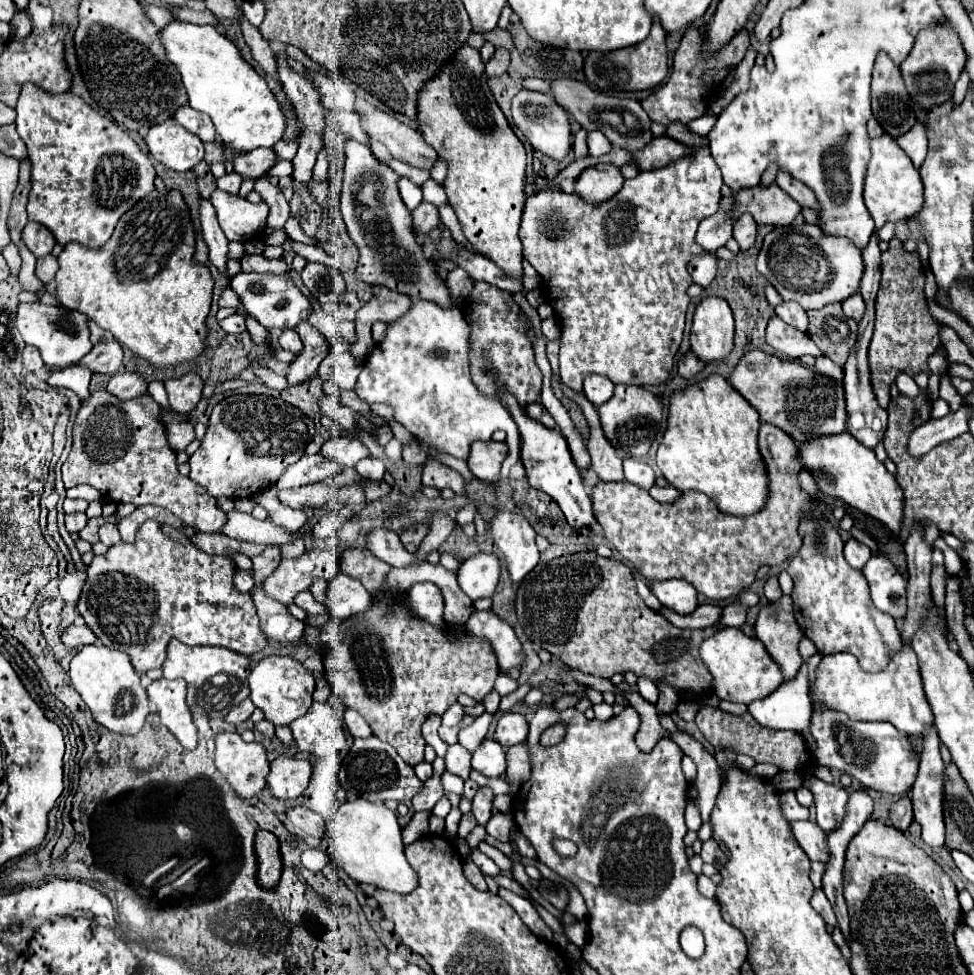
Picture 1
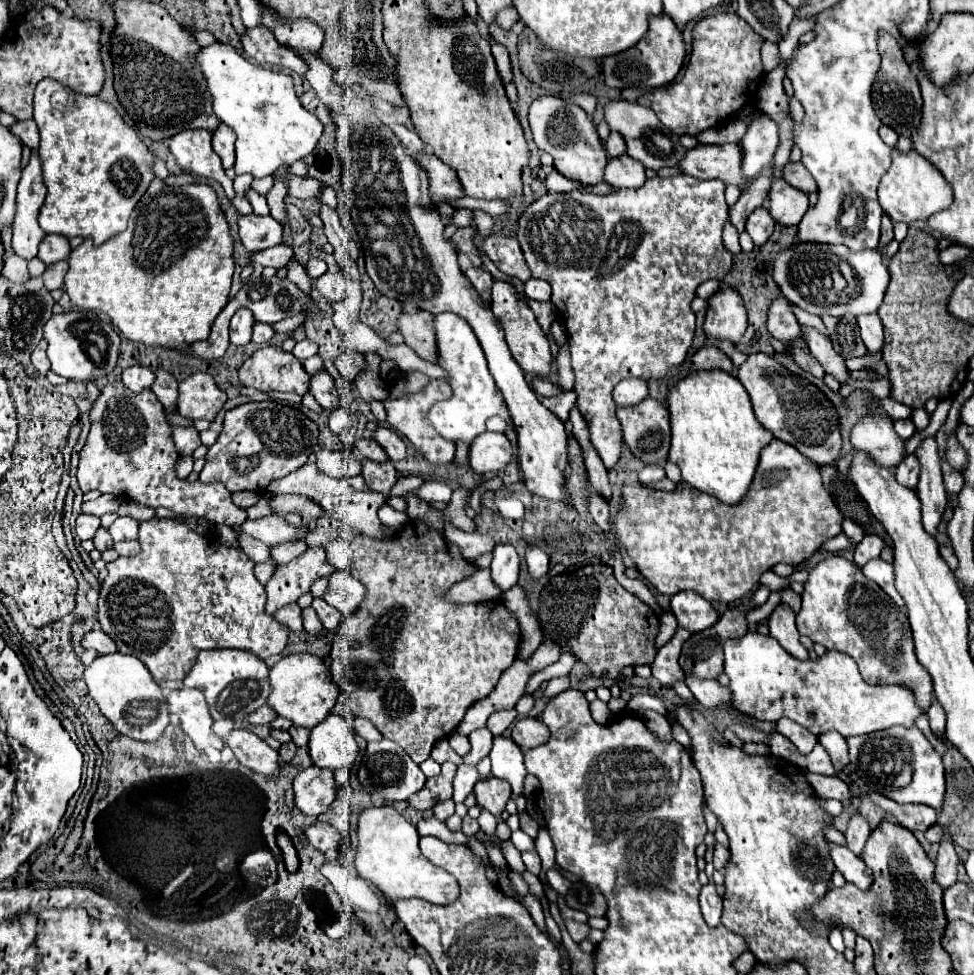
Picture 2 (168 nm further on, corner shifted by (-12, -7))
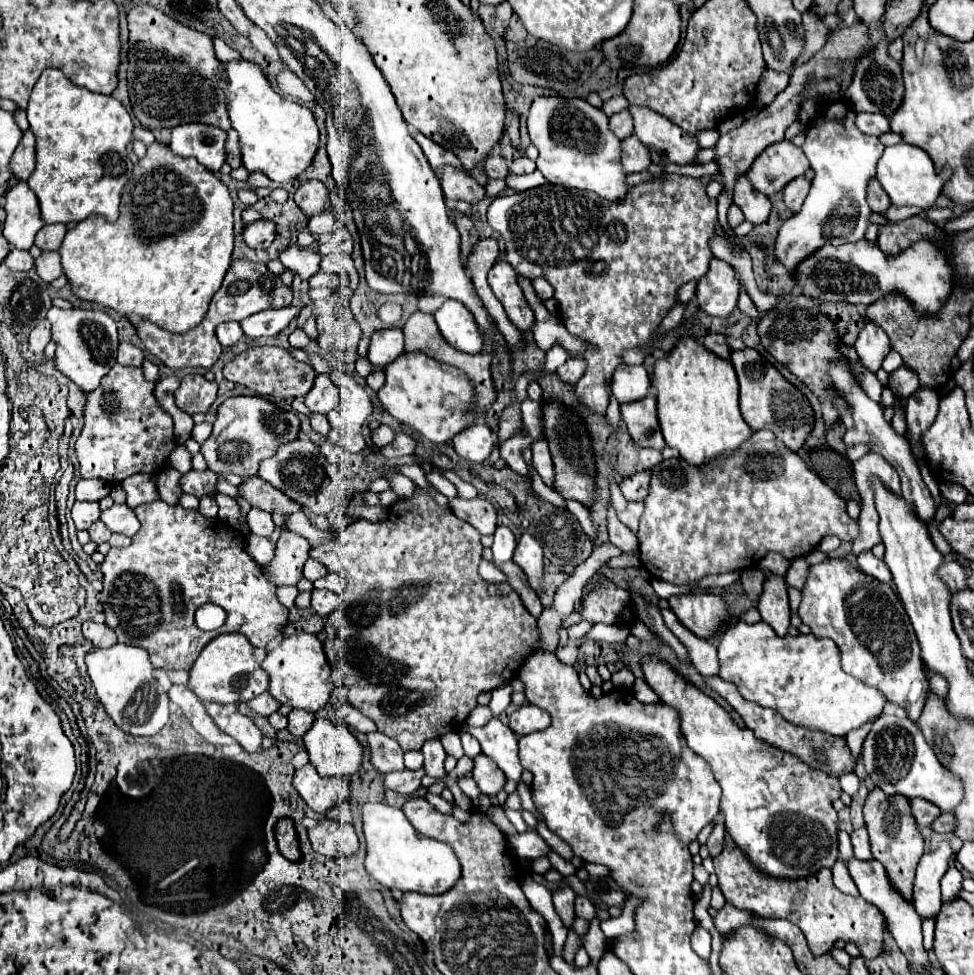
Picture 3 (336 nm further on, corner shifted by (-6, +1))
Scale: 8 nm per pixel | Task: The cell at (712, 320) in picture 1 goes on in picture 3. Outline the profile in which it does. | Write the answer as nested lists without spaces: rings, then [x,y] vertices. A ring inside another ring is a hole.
[[[713,258],[709,272],[697,282],[697,302],[709,316],[727,318],[737,306],[741,282],[731,264]]]

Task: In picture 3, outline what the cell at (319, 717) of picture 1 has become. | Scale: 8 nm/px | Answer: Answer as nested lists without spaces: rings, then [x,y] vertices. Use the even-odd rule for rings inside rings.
[[[315,718],[313,726],[303,736],[311,764],[323,776],[349,778],[361,766],[363,746],[347,726],[327,718]]]

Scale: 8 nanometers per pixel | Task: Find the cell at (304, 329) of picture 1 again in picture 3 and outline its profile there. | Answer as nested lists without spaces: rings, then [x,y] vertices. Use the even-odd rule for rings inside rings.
[[[317,374],[311,392],[305,396],[305,406],[311,412],[327,414],[339,404],[339,388],[329,380],[329,374]]]

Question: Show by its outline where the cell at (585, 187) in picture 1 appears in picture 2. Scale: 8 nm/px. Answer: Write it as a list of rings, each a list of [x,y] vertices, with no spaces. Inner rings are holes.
[[[627,154],[611,158],[605,168],[605,182],[611,184],[615,190],[641,188],[645,180],[645,166],[641,166],[641,162],[629,158]]]

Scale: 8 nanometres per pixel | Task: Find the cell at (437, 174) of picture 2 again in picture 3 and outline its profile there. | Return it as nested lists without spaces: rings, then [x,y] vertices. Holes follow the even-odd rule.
[[[449,164],[441,166],[437,172],[443,194],[449,200],[465,200],[469,204],[477,204],[485,196],[485,188],[481,188],[481,184],[467,172]]]

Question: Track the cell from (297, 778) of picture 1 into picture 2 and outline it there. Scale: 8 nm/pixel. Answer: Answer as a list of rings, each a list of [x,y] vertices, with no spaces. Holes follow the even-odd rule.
[[[309,766],[293,780],[295,806],[309,816],[323,814],[337,796],[337,782],[331,770]]]

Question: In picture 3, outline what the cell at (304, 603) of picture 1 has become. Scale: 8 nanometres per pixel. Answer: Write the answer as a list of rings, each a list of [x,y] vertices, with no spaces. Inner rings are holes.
[[[313,590],[311,594],[311,608],[319,616],[329,616],[335,608],[339,608],[341,598],[337,594],[331,594],[329,590]]]

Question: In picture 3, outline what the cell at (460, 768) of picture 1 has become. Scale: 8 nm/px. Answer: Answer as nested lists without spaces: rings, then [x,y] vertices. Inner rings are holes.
[[[475,706],[467,718],[469,726],[485,726],[491,720],[489,706]]]

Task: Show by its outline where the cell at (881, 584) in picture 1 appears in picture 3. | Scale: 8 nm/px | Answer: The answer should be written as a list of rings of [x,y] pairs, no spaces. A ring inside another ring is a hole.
[[[861,552],[861,554],[857,556],[857,566],[859,566],[861,572],[865,572],[865,574],[881,580],[881,582],[887,582],[887,584],[889,584],[889,582],[893,580],[887,564],[885,564],[883,560],[875,558],[873,552]]]

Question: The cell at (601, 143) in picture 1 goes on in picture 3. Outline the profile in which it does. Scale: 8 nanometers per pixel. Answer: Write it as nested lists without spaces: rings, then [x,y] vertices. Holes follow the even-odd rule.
[[[623,110],[623,112],[619,112],[619,114],[613,114],[613,116],[609,118],[609,130],[611,130],[617,138],[621,138],[621,140],[625,140],[627,136],[631,136],[631,116],[627,114],[627,110]]]

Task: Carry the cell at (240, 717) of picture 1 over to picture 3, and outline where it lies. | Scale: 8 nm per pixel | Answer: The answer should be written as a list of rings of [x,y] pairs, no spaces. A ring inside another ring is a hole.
[[[263,692],[263,694],[259,694],[257,698],[253,698],[251,702],[249,702],[249,708],[255,712],[255,714],[259,714],[259,716],[271,716],[273,712],[277,712],[279,710],[279,702],[275,702],[275,698],[269,694],[269,692]]]

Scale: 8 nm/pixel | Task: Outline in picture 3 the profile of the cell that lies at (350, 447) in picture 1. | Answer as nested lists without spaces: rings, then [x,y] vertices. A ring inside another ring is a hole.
[[[379,426],[377,430],[371,430],[371,442],[375,448],[383,448],[383,446],[391,444],[393,436],[395,436],[395,432],[389,426]]]

